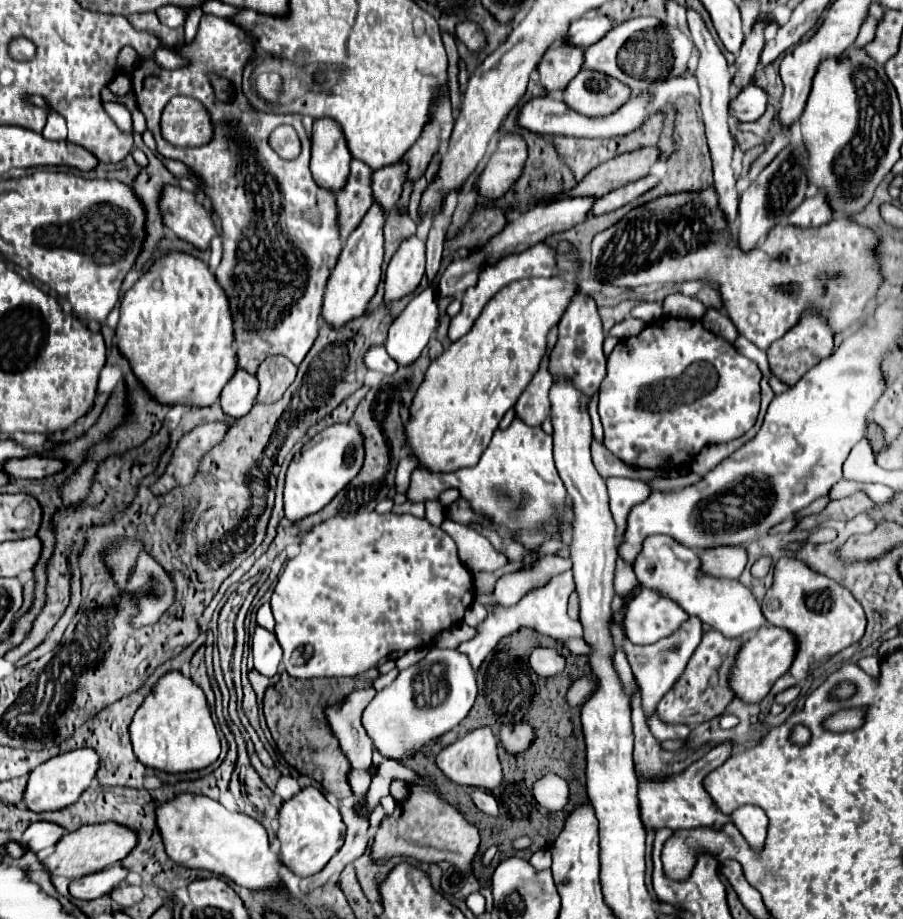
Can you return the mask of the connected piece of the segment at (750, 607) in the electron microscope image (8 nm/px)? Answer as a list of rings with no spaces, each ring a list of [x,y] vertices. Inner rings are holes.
[[[669,535],[645,537],[641,553],[635,557],[633,571],[643,587],[657,589],[663,595],[675,599],[689,615],[697,615],[703,623],[711,625],[719,633],[725,633],[725,637],[729,639],[747,637],[767,623],[761,613],[759,601],[753,597],[753,593],[749,593],[749,589],[745,589],[745,585],[741,585],[739,581],[703,577],[699,573],[697,551],[677,543]]]

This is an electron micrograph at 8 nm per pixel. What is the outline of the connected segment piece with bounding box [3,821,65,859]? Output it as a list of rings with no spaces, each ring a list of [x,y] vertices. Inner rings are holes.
[[[39,821],[39,823],[33,823],[29,825],[29,829],[21,835],[21,839],[17,841],[9,841],[5,843],[5,855],[11,857],[11,859],[19,859],[23,857],[27,851],[35,853],[37,857],[41,857],[43,853],[47,855],[53,845],[59,841],[59,837],[65,835],[65,829],[61,829],[59,825],[53,825],[53,823],[45,823],[45,821]]]

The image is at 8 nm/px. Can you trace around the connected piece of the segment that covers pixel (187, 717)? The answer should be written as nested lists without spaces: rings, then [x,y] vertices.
[[[169,671],[157,681],[129,725],[133,753],[141,765],[165,773],[185,773],[209,767],[219,757],[219,735],[215,731],[203,691],[179,671]]]

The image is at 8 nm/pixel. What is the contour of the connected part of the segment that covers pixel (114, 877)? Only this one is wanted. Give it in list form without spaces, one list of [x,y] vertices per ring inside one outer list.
[[[113,865],[113,867],[107,867],[103,871],[91,873],[83,879],[71,881],[69,883],[69,893],[75,899],[97,899],[101,895],[111,893],[111,889],[115,885],[123,883],[125,877],[127,877],[127,871],[121,865]]]

